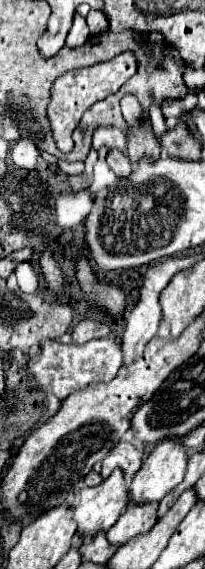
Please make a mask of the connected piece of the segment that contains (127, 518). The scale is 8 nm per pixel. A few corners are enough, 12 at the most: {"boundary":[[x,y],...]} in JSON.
{"boundary":[[158,504],[126,506],[106,532],[112,546],[148,534]]}

